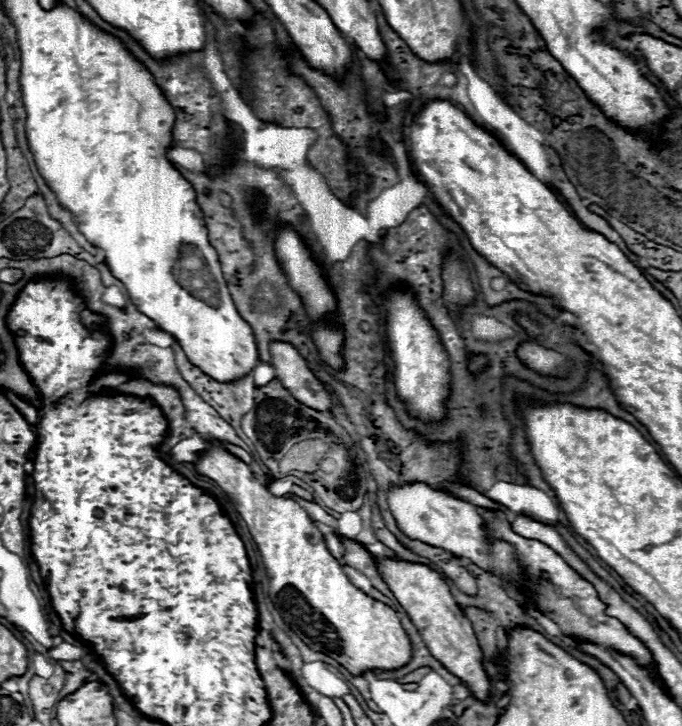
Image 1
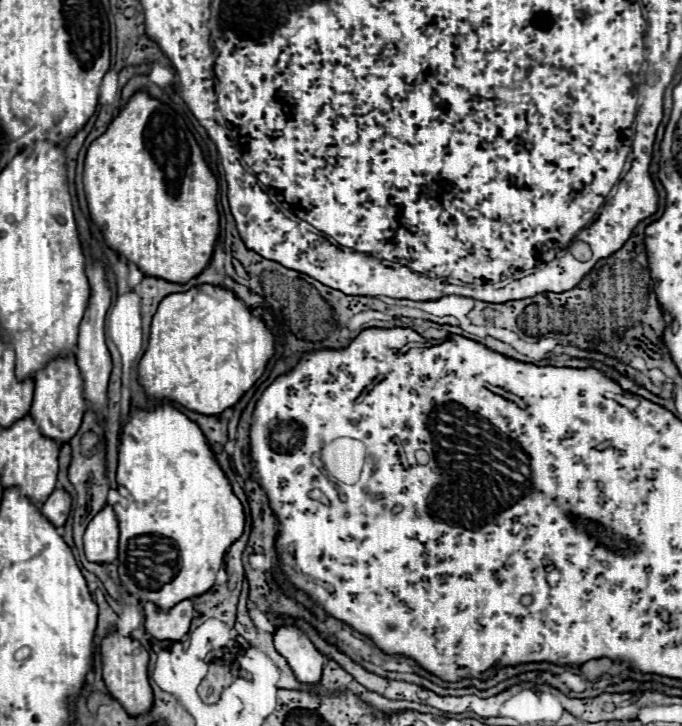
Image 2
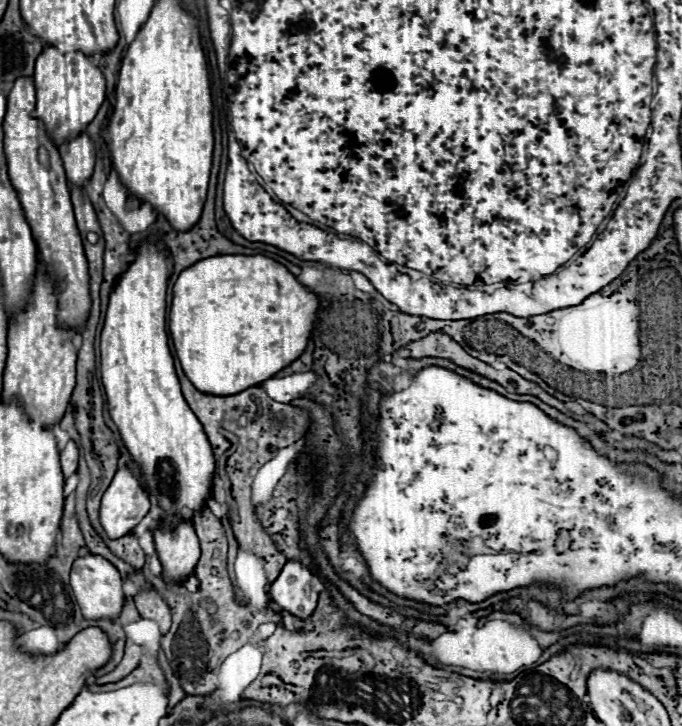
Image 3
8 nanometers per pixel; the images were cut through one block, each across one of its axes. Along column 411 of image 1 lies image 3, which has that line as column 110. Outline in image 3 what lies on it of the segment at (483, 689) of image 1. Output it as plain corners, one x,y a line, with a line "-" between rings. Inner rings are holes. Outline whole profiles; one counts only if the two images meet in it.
86,554
82,558
76,558
70,572
70,586
76,594
76,600
82,608
84,618
98,620
98,618
116,618
124,604
124,592
122,592
122,578
114,564
110,564
106,558
98,554

